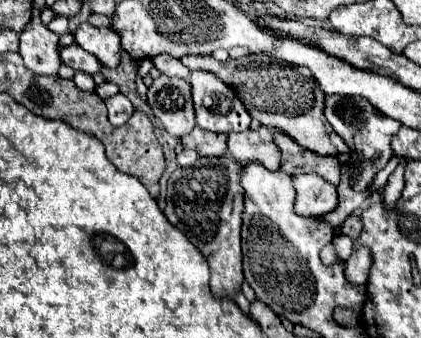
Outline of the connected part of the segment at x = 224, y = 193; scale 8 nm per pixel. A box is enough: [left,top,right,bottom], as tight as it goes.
[165,157,243,297]

